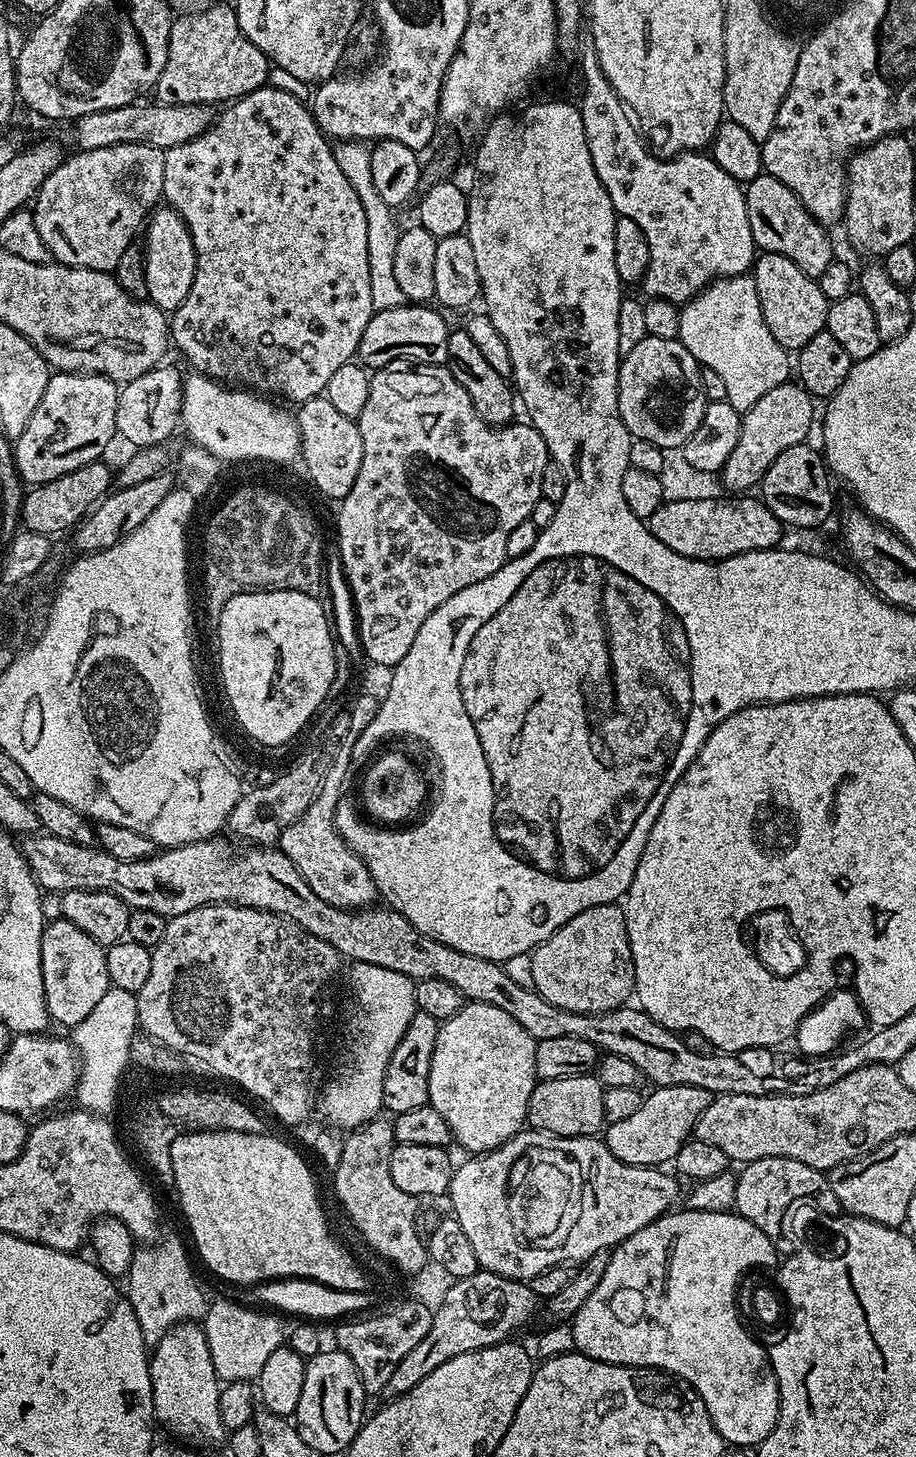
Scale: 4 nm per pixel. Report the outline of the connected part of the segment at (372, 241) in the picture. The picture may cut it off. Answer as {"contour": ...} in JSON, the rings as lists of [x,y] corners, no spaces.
{"contour":[[[336,140],[332,144],[334,162],[346,174],[346,182],[354,186],[358,194],[358,202],[362,202],[362,210],[366,213],[366,254],[370,262],[370,302],[377,312],[382,310],[394,310],[406,303],[402,289],[394,278],[394,250],[398,250],[398,238],[400,237],[401,225],[396,225],[397,213],[378,194],[374,186],[374,177],[370,170],[371,147],[364,142],[349,142]]]}

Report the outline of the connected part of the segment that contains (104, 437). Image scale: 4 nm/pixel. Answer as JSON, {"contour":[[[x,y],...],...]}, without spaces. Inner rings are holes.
{"contour":[[[53,371],[46,382],[46,394],[42,394],[42,402],[34,410],[30,422],[26,422],[26,430],[14,441],[16,469],[25,485],[45,484],[54,478],[62,478],[62,474],[70,474],[87,464],[97,463],[100,456],[108,448],[108,443],[117,439],[116,415],[118,414],[118,398],[120,388],[117,381],[109,376],[100,376],[97,372],[61,372]]]}

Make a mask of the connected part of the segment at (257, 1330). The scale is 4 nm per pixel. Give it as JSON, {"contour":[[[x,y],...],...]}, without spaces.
{"contour":[[[231,1298],[219,1299],[207,1305],[202,1317],[206,1346],[210,1346],[210,1358],[214,1362],[216,1376],[224,1384],[232,1384],[235,1380],[255,1381],[262,1366],[266,1366],[270,1359],[270,1354],[285,1347],[286,1327],[275,1311],[248,1307]]]}

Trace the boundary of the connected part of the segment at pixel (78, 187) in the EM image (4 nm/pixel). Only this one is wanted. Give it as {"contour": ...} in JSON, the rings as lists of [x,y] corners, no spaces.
{"contour":[[[115,144],[114,146],[106,146],[102,150],[77,151],[75,153],[76,156],[69,155],[64,159],[58,166],[58,170],[54,170],[54,174],[50,174],[50,178],[46,178],[46,182],[42,182],[40,191],[36,193],[34,211],[32,212],[34,226],[37,227],[42,242],[48,247],[51,259],[67,264],[69,268],[85,268],[86,270],[98,270],[99,272],[107,272],[109,274],[115,273],[118,261],[122,259],[122,254],[126,254],[129,246],[141,235],[150,213],[161,203],[164,195],[162,190],[162,173],[166,171],[164,153],[165,149],[155,148],[149,144]]]}

